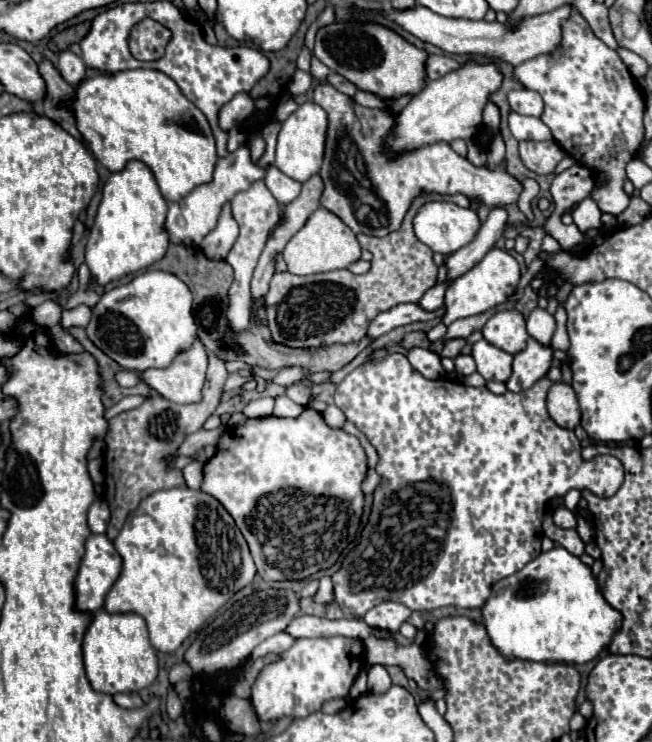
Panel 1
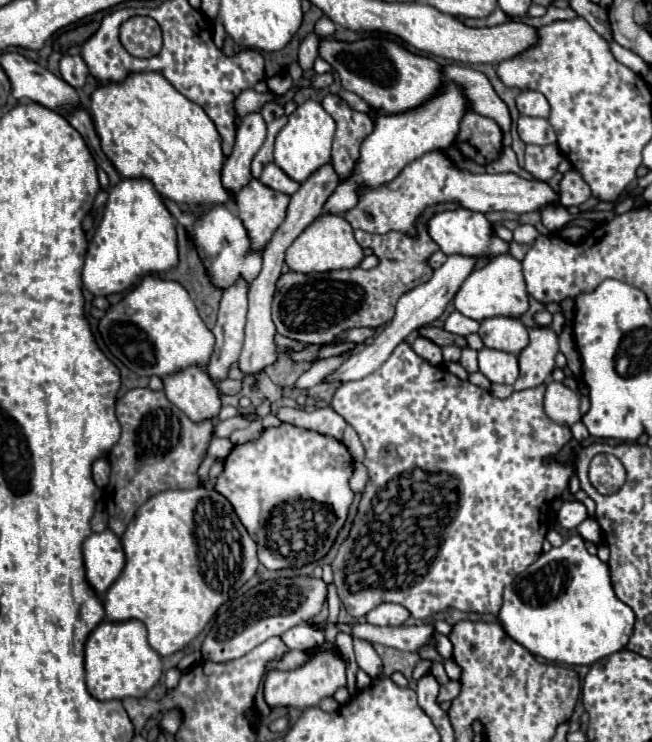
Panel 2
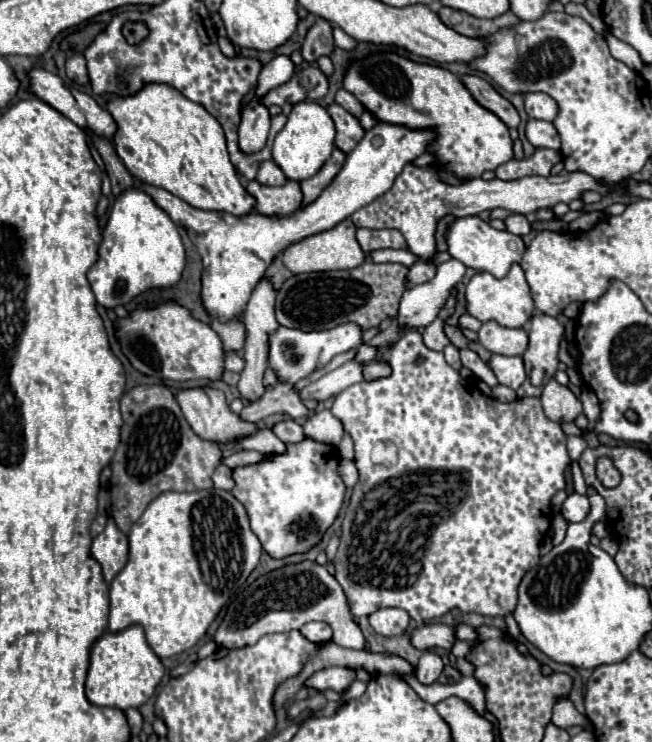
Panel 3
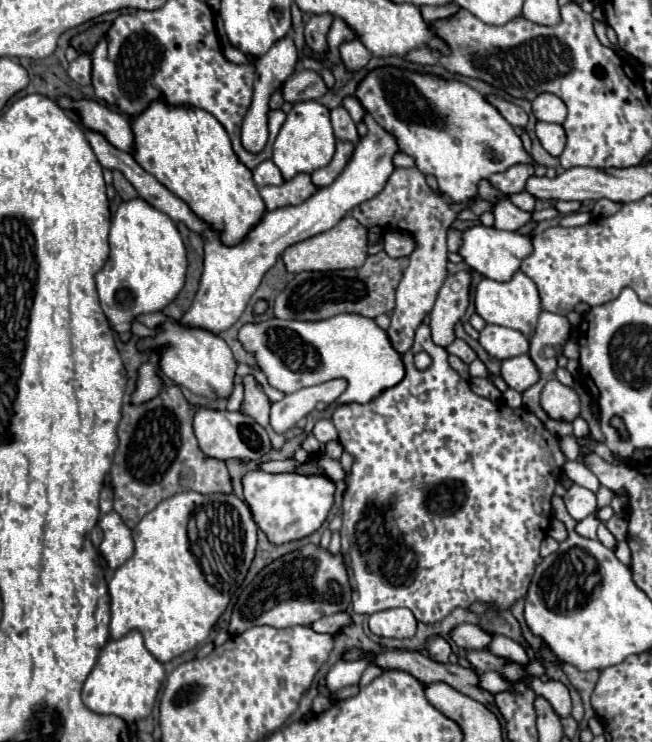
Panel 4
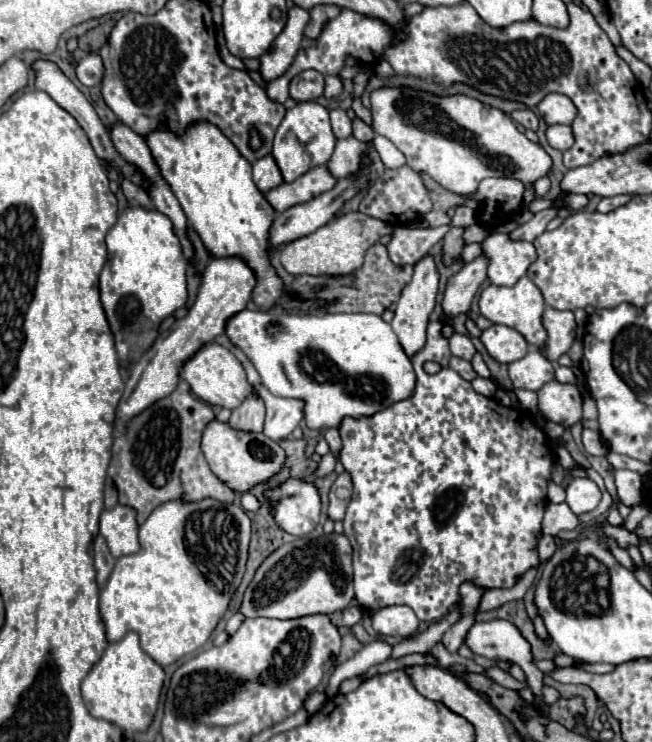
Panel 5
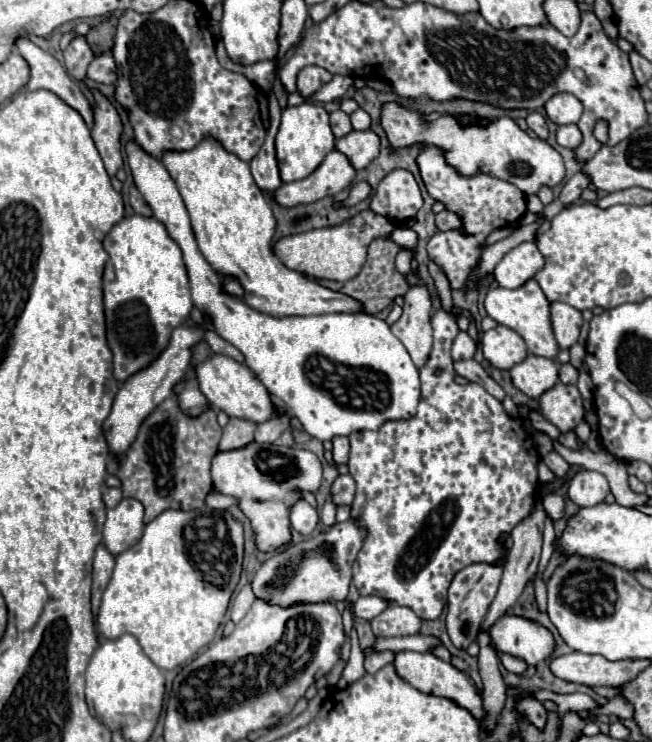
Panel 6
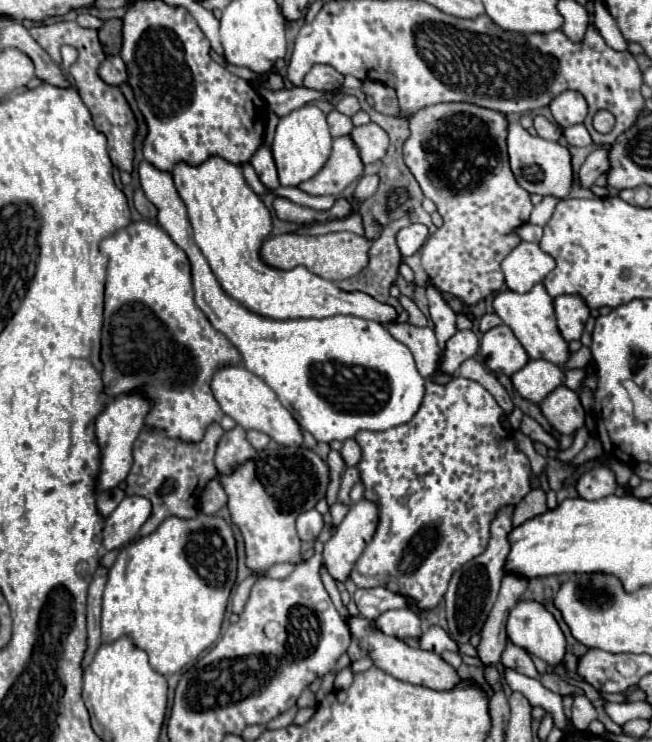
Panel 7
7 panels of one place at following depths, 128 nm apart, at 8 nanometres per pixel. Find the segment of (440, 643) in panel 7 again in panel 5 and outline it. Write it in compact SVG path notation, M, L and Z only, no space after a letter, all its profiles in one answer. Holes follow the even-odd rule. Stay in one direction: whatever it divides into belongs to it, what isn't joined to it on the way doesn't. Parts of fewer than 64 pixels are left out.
M374 640L374 642L366 644L354 658L350 658L350 660L342 662L340 666L336 666L336 670L330 676L326 694L328 696L334 696L338 692L338 684L342 680L352 678L352 676L358 676L358 674L362 676L370 666L388 660L390 658L390 652L392 652L392 646L388 642L384 642L384 640Z

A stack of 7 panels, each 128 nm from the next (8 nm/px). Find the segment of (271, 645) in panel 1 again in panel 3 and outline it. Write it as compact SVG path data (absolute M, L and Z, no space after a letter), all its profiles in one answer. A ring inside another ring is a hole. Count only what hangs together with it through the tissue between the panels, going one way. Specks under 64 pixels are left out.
M308 622L304 624L304 628L300 628L300 632L304 632L304 636L308 636L308 640L316 644L332 640L332 628L324 622Z

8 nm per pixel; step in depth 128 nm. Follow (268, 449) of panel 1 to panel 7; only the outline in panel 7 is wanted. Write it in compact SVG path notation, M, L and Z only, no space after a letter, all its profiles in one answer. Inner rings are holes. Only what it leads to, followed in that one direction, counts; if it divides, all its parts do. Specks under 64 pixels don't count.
M308 510L300 514L296 520L296 528L298 528L298 536L302 542L314 542L324 528L322 514L318 510Z

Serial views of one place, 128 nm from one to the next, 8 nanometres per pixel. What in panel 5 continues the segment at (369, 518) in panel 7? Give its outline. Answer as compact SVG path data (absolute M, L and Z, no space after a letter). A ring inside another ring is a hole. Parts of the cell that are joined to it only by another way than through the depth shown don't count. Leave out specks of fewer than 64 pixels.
M344 534L320 538L298 538L276 548L256 570L244 592L240 612L246 618L300 618L308 614L334 614L348 608L354 598L352 588L352 546Z

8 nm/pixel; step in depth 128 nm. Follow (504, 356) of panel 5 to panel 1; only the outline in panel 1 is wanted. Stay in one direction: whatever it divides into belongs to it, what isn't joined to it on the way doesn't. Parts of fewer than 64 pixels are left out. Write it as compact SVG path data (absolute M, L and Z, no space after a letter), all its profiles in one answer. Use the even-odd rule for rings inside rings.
M500 310L486 320L482 326L482 336L492 346L508 354L516 354L526 348L526 320L516 310Z

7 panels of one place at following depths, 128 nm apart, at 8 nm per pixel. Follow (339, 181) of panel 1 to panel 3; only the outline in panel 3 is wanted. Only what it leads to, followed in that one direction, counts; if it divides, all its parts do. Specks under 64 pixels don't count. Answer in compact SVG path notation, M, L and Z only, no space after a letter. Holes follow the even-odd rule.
M332 104L328 106L328 114L334 120L336 126L336 148L340 148L342 152L352 152L352 148L362 140L364 130L358 122L358 118L354 118L350 112L346 112L342 106ZM406 164L386 194L382 194L368 206L356 210L350 218L358 228L396 228L402 232L402 236L406 238L408 250L418 258L408 268L406 288L410 290L418 284L430 282L436 276L436 264L432 258L438 252L436 250L436 226L440 218L448 214L454 218L464 218L464 216L474 216L478 212L494 210L494 208L506 208L516 214L530 214L540 208L552 208L558 202L568 204L580 198L588 190L596 190L602 196L606 196L610 192L610 184L604 184L586 172L564 172L558 176L528 176L528 178L520 178L512 182L504 182L498 178L486 182L482 178L476 178L458 186L450 186L450 184L440 182L432 166L418 168L418 166Z

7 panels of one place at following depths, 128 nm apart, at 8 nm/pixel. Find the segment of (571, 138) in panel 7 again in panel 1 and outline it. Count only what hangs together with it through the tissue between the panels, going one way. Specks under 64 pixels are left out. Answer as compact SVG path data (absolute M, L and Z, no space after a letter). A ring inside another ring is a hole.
M512 112L508 124L516 140L552 140L550 128L540 118Z

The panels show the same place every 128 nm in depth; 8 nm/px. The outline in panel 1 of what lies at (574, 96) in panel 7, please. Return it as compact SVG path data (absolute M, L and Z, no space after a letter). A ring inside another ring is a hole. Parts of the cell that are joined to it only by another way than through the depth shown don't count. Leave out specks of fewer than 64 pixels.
M522 88L522 90L512 90L508 94L508 102L514 112L518 114L528 114L528 116L540 116L544 112L544 102L542 96L534 90Z

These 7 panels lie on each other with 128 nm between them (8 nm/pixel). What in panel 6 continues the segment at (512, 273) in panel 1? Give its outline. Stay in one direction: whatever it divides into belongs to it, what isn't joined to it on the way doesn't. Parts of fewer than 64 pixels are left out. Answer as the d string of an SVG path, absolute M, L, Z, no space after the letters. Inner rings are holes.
M528 280L524 286L516 290L508 288L490 288L486 296L486 312L490 318L494 318L498 324L512 328L522 336L522 340L528 346L528 352L534 356L544 356L544 358L556 358L558 354L558 342L552 332L552 322L550 322L550 302L546 300L542 288L538 286L536 280Z

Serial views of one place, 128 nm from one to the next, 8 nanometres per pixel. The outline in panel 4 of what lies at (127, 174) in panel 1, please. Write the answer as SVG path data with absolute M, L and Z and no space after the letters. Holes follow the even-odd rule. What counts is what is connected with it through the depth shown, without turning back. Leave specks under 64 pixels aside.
M134 198L130 202L122 202L118 206L118 210L112 218L108 242L110 242L110 258L108 258L106 266L96 274L96 286L98 286L98 294L100 294L100 306L106 314L106 318L110 320L112 328L118 332L120 340L126 342L132 336L130 328L132 328L132 322L136 320L136 316L160 312L182 290L184 278L186 278L186 250L184 250L184 242L182 242L182 236L180 236L176 224L164 212L152 208L142 198Z

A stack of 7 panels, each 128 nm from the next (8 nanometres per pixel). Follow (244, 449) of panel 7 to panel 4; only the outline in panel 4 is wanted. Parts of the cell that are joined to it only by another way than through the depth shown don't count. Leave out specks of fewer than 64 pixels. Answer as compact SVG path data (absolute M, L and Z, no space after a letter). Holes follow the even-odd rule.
M254 376L244 378L244 400L240 406L240 412L250 416L254 422L258 422L262 428L268 426L268 412L270 412L270 400L268 396L256 388Z

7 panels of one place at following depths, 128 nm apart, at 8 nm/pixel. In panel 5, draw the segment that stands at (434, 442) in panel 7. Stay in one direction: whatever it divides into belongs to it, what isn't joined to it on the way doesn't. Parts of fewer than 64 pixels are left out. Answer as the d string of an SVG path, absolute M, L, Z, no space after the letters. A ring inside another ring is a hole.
M430 322L428 326L428 340L426 346L412 358L412 366L416 372L416 392L412 398L404 402L396 402L394 406L370 416L370 418L346 418L340 426L340 436L344 442L344 448L340 452L340 462L344 464L346 472L352 476L354 482L354 494L350 502L350 510L356 510L356 520L354 520L354 588L356 588L356 600L358 604L378 610L384 606L392 604L406 604L410 606L416 616L422 622L438 622L456 602L458 602L458 586L464 580L474 580L476 584L484 588L512 588L522 574L538 566L538 552L536 552L536 532L540 532L544 508L546 508L546 484L552 472L554 456L552 450L546 442L546 434L524 414L514 408L502 406L496 398L482 396L474 392L470 382L466 382L458 372L448 368L450 360L450 348L448 348L448 338L442 336L442 322ZM434 360L442 364L442 372L438 374L426 374L424 372L424 362ZM410 550L414 550L420 558L414 560L406 556Z

